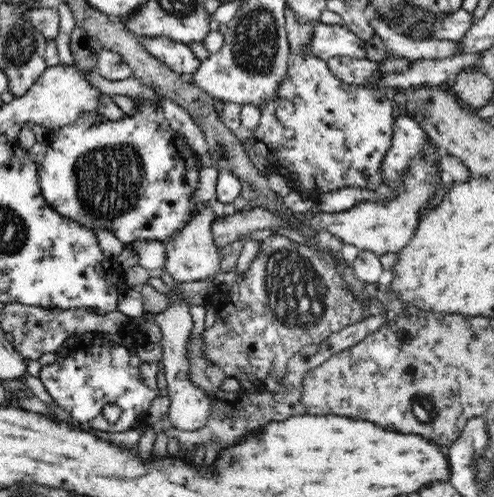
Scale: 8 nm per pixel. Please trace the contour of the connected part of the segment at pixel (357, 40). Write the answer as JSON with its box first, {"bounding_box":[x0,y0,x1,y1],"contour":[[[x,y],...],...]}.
{"bounding_box":[302,23,367,61],"contour":[[[316,23],[312,38],[306,46],[302,46],[302,51],[314,53],[325,61],[338,56],[362,60],[367,58],[365,46],[366,42],[346,26]]]}

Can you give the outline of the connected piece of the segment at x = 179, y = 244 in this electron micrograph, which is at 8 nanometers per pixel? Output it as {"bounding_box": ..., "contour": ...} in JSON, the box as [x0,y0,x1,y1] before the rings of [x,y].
{"bounding_box":[161,204,223,282],"contour":[[[204,204],[182,230],[165,242],[166,262],[161,270],[165,269],[178,282],[194,282],[194,280],[206,280],[206,278],[217,281],[221,277],[219,269],[223,250],[216,248],[212,236],[211,226],[215,218],[212,207]]]}

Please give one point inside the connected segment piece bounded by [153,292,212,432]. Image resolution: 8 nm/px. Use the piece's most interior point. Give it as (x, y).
(189, 410)

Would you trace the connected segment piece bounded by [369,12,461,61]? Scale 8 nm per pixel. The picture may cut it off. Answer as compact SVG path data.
M370 13L370 27L382 38L386 50L392 56L406 57L410 61L420 59L444 59L460 54L459 41L436 40L436 38L413 39L390 28L377 16Z

